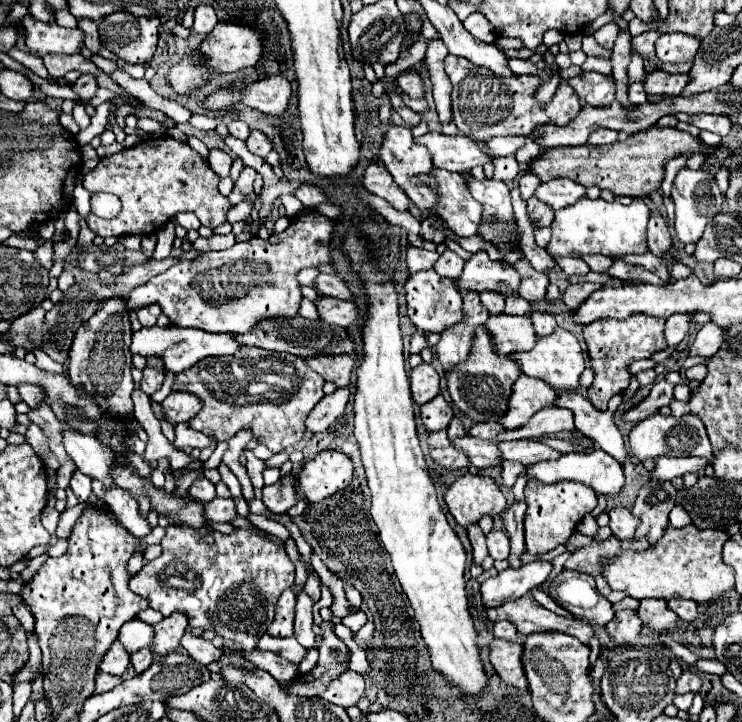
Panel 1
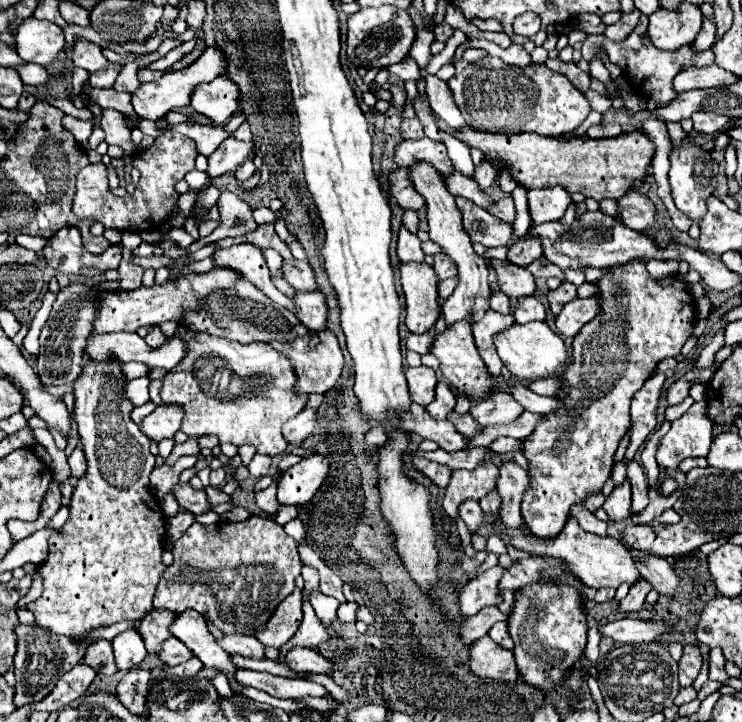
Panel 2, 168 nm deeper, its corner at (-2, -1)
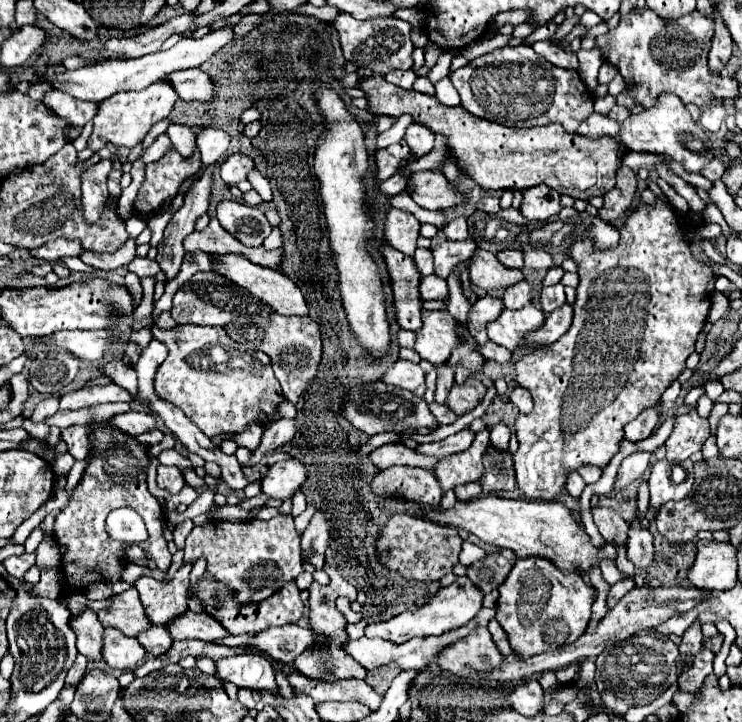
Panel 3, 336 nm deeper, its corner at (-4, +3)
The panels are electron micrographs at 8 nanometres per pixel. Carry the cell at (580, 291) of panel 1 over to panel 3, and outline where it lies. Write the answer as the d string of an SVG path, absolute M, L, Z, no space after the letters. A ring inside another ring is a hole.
M562 283L542 289L542 311L544 311L544 313L552 313L552 311L558 309L564 301L566 301L566 293L564 293L564 285L562 285Z

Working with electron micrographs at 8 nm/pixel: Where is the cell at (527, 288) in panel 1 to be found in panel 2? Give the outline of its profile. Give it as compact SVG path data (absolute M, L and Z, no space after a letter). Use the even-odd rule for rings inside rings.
M490 259L490 261L492 261L492 267L496 269L500 291L506 293L512 301L534 295L536 285L534 285L534 277L528 269L512 265L510 261L500 261L500 259Z

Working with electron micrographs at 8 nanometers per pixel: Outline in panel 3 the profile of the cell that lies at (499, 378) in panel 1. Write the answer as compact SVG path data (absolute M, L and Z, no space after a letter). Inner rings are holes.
M422 311L422 321L424 327L416 331L414 349L422 359L440 367L450 359L452 349L462 343L458 325L448 311Z

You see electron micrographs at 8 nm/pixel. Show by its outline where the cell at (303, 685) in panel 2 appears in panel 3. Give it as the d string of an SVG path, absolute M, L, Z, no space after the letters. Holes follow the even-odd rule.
M236 655L216 661L216 675L238 687L252 691L272 691L278 693L280 687L274 677L272 665L264 657Z

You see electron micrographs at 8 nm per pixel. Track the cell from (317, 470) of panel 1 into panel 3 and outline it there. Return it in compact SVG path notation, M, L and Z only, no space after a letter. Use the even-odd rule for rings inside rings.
M298 459L278 461L268 467L268 475L262 479L262 491L272 499L290 499L308 479L308 469Z

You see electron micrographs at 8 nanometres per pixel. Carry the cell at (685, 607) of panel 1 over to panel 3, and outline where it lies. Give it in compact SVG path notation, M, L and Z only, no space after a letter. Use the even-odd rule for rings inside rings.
M592 507L594 523L606 541L614 541L622 547L628 543L628 523L610 507Z

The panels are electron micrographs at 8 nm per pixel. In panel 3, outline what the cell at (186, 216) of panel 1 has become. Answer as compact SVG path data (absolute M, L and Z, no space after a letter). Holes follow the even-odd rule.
M234 153L230 155L222 165L220 165L220 175L224 179L226 185L234 187L240 181L248 179L248 173L254 169L254 161L248 155L242 153Z

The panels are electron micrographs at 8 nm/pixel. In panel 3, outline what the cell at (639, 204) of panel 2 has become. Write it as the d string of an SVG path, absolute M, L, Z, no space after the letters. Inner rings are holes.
M628 167L618 169L616 187L604 195L604 207L598 211L598 215L610 223L624 217L632 209L632 201L636 197L636 191L638 191L636 173Z

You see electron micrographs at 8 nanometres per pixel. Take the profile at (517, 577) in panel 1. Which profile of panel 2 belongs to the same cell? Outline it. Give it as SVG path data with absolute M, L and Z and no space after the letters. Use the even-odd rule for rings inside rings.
M492 567L490 571L470 579L458 593L458 609L464 617L476 615L482 607L498 605L502 601L498 581L502 577L502 567Z

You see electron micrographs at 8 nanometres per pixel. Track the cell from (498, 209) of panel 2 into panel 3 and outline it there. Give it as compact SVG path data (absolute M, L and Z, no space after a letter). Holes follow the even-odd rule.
M482 197L478 203L478 209L496 215L500 211L500 199L498 197Z

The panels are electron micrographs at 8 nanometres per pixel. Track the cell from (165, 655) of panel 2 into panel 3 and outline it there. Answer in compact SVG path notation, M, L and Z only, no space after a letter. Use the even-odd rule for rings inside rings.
M156 625L150 627L146 633L142 633L142 637L136 637L136 639L154 657L160 657L160 655L168 653L170 647L172 647L172 643L174 643L172 637L170 637L170 633L168 633L168 629L162 629L162 627L156 627Z

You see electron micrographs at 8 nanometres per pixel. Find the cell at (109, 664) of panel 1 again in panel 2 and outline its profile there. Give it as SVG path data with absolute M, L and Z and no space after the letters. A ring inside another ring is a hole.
M98 639L96 643L88 645L88 651L84 655L84 665L96 669L96 673L102 675L114 675L118 671L112 655L112 643L106 639Z

